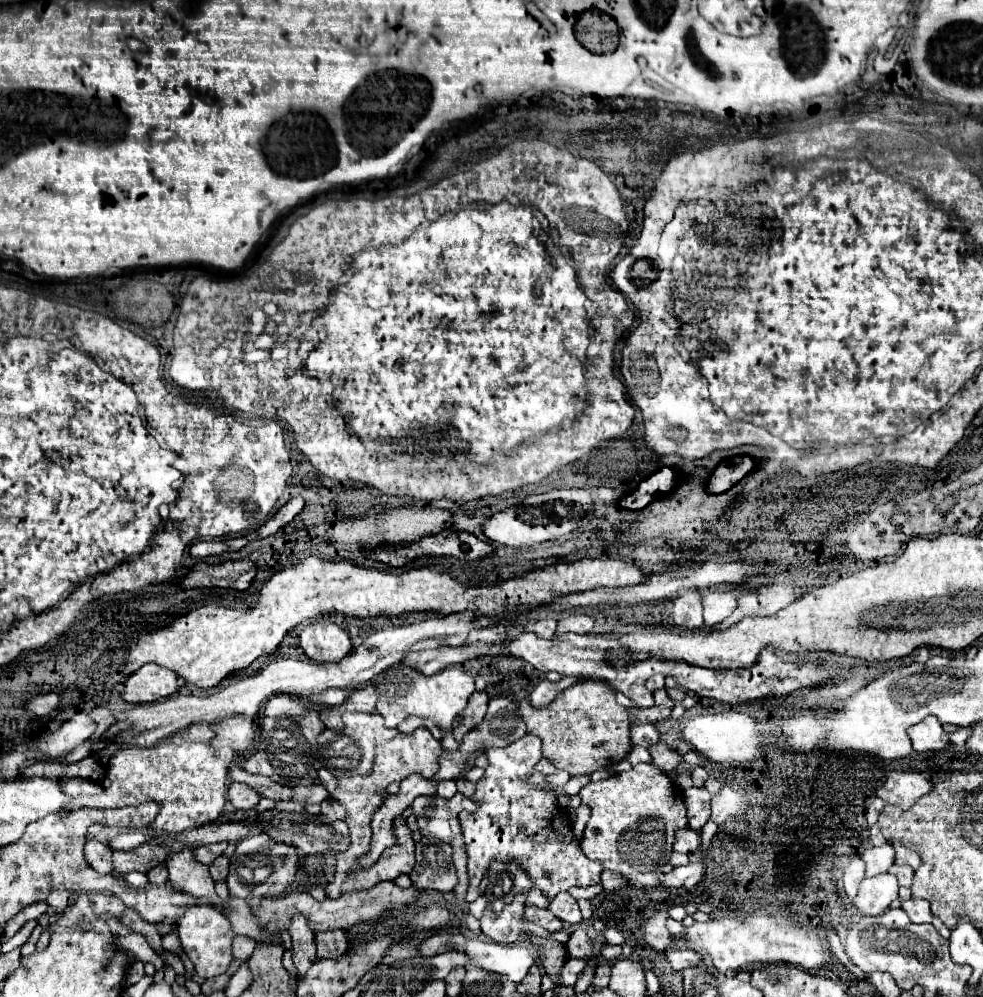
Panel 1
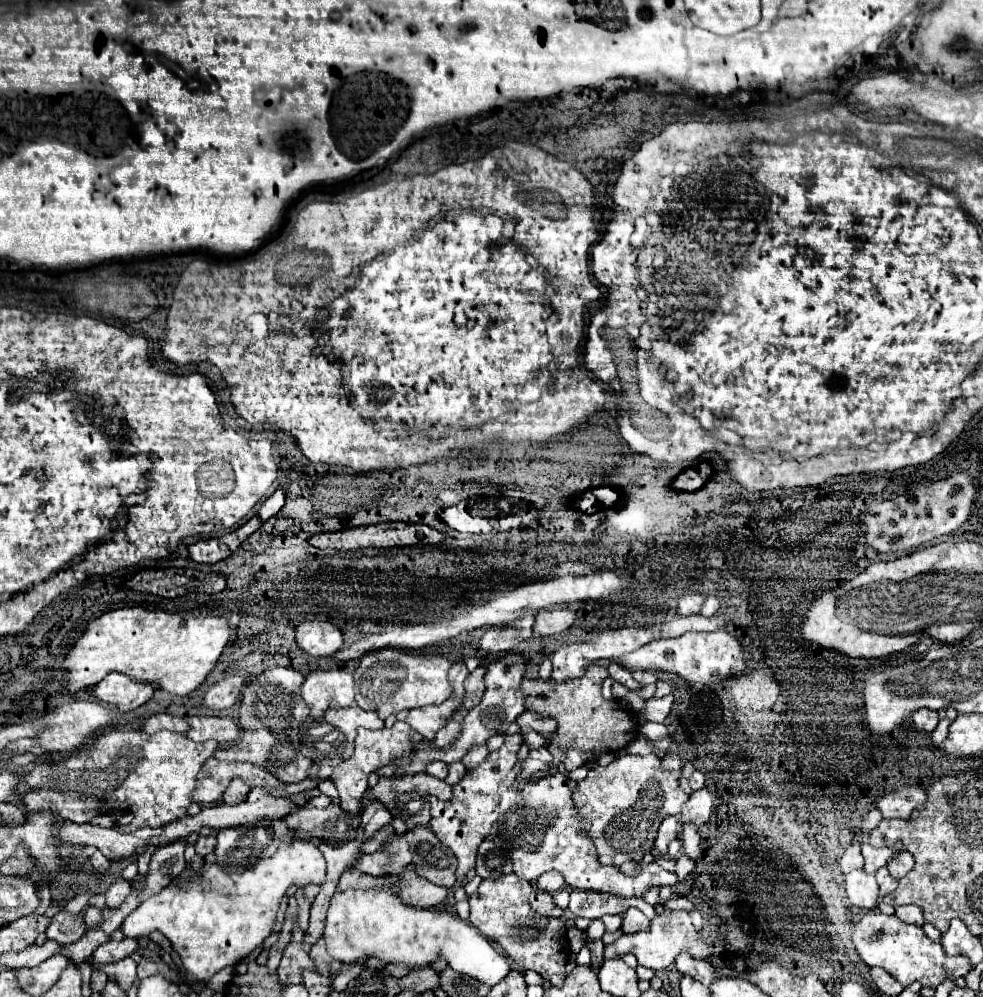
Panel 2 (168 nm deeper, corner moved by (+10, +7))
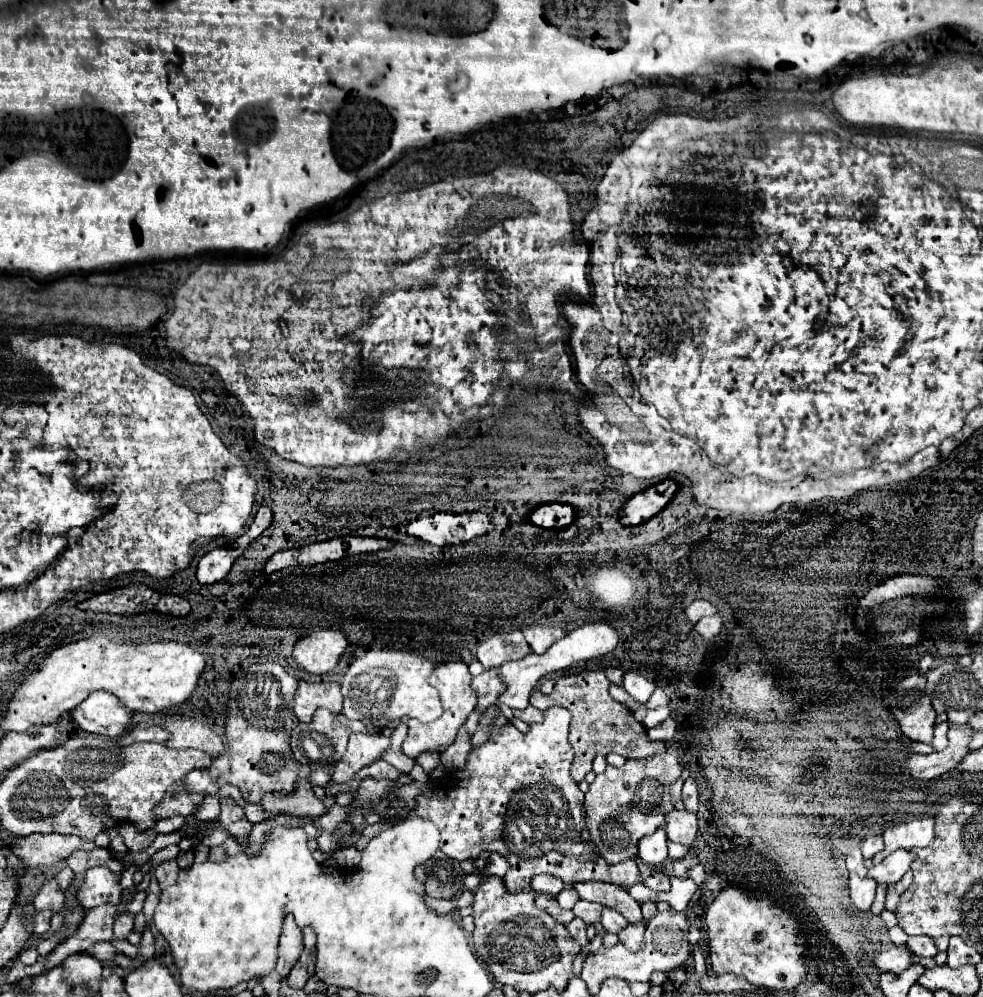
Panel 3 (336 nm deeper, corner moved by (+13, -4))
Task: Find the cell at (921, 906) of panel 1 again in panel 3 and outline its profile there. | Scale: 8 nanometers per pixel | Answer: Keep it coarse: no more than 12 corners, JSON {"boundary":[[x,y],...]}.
{"boundary":[[908,937],[906,945],[918,957],[938,953],[930,937]]}

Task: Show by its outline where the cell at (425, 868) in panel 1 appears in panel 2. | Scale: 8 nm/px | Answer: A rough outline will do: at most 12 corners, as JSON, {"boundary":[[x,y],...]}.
{"boundary":[[429,828],[405,834],[415,872],[455,884],[457,858]]}

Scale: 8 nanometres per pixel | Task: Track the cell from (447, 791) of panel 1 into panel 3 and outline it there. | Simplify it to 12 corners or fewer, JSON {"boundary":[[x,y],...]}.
{"boundary":[[428,751],[416,762],[428,773],[439,764],[440,756]]}

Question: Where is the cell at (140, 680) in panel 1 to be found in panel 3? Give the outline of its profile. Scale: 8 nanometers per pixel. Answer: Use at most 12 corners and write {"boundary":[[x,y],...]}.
{"boundary":[[108,691],[88,695],[72,711],[80,729],[124,735],[134,713]]}

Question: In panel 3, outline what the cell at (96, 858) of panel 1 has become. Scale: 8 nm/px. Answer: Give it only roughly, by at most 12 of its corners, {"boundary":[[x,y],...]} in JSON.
{"boundary":[[92,867],[78,901],[92,909],[118,903],[122,887],[108,867]]}

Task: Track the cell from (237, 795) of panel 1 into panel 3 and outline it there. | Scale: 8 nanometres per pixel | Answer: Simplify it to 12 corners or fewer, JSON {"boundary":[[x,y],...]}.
{"boundary":[[222,797],[218,825],[240,843],[252,823],[232,797]]}

